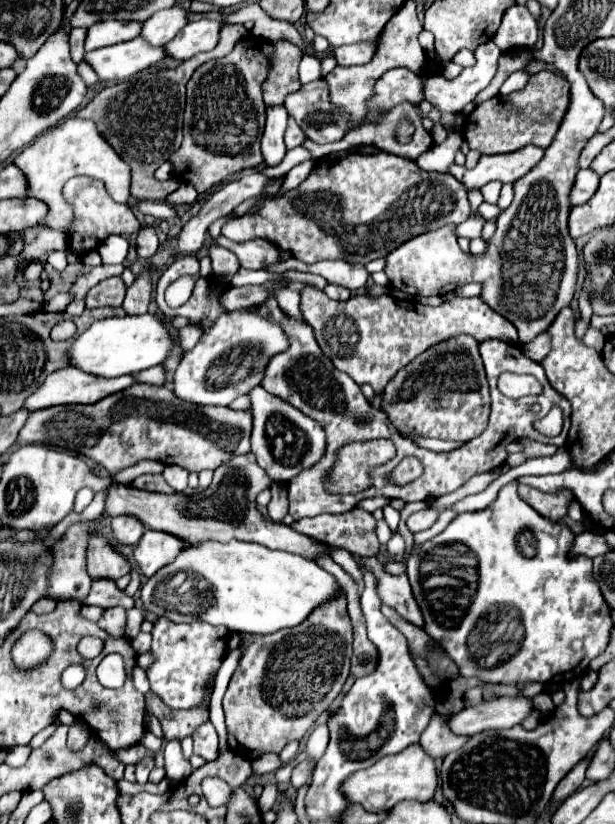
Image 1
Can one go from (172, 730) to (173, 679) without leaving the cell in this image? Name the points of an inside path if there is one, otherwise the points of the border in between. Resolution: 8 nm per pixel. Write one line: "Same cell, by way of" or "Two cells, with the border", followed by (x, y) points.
Two cells, with the border (150, 691), (156, 694), (163, 701), (163, 704), (174, 709), (202, 707), (209, 697)

